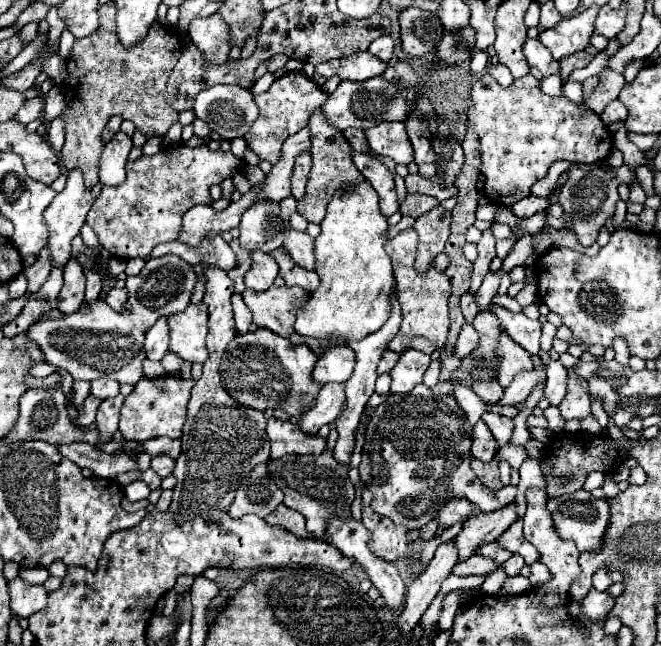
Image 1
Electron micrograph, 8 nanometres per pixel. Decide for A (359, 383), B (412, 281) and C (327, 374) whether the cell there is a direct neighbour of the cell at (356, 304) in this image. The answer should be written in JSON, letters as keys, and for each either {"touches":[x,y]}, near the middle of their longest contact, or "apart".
{"A":{"touches":[384,321]},"B":{"touches":[390,260]},"C":{"touches":[337,341]}}

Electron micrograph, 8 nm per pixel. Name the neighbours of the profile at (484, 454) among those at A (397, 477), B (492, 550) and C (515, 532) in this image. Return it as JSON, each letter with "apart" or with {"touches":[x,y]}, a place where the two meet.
{"A":{"touches":[471,442]},"B":"apart","C":"apart"}

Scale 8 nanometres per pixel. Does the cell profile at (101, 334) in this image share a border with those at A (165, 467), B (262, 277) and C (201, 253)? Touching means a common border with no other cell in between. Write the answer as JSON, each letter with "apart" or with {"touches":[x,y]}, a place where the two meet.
{"A":"apart","B":"apart","C":{"touches":[174,254]}}

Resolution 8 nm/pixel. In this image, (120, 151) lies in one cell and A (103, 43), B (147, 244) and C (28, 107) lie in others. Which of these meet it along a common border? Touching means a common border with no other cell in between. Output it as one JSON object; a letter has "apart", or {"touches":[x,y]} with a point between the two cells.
{"A":{"touches":[98,163]},"B":{"touches":[124,179]},"C":"apart"}

